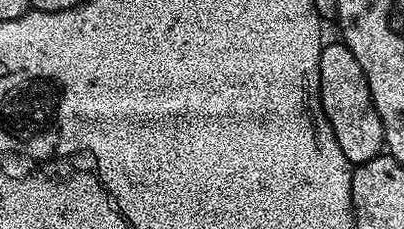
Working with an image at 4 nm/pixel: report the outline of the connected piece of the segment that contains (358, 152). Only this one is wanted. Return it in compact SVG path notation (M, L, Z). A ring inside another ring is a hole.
M326 42L322 45L320 98L324 114L332 126L332 134L336 134L336 142L340 142L340 150L344 150L344 158L348 158L351 166L361 166L380 155L386 143L384 126L372 102L368 78L364 78L364 70L360 70L356 54L352 54L346 44Z

